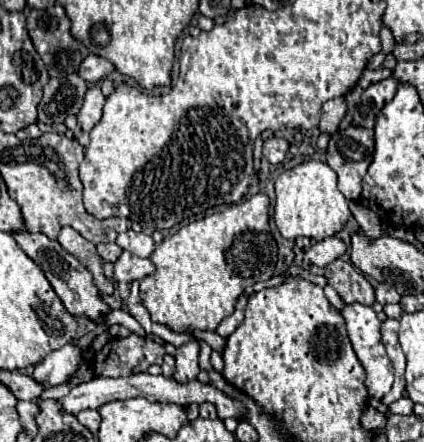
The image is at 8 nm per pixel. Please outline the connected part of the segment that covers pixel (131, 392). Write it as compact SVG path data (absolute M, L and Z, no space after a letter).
M139 372L139 374L133 374L133 376L121 376L121 378L93 378L89 382L81 382L77 386L71 386L71 392L67 396L63 396L59 400L59 404L61 404L61 412L75 416L75 414L79 414L87 408L99 408L99 406L113 402L113 400L129 400L129 398L137 398L137 396L143 396L151 402L173 402L173 404L181 404L181 406L187 406L187 404L193 404L193 402L195 404L211 402L211 404L215 404L217 416L221 420L225 420L225 418L241 420L241 416L245 412L241 402L225 396L223 392L213 388L211 384L201 384L197 380L187 382L187 384L179 384L177 380L169 380L165 376L151 376L147 372Z

